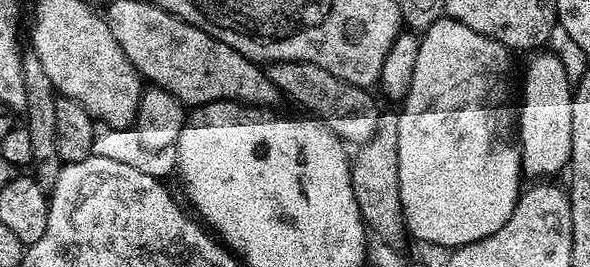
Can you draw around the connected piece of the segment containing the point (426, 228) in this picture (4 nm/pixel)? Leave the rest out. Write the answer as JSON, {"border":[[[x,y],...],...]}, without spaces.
{"border":[[[450,16],[439,18],[429,29],[422,31],[417,52],[417,68],[413,68],[413,84],[398,111],[400,124],[397,133],[397,156],[399,157],[400,198],[406,228],[412,239],[420,238],[421,241],[432,242],[435,246],[458,248],[487,238],[510,220],[521,193],[519,178],[524,177],[523,155],[517,141],[517,114],[514,109],[510,110],[507,107],[511,102],[511,58],[513,58],[512,51],[506,46],[483,34],[473,32],[473,28],[455,21]]]}

